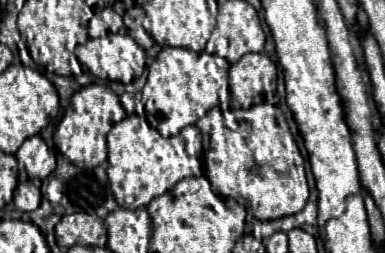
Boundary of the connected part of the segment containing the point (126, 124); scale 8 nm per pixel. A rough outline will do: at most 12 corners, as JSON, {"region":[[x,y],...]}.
{"region":[[127,115],[107,136],[117,204],[147,206],[201,176],[195,125],[163,138]]}

